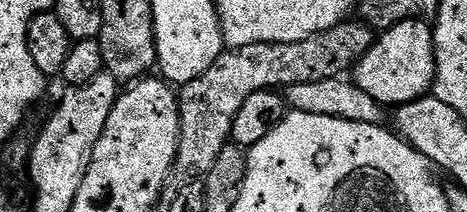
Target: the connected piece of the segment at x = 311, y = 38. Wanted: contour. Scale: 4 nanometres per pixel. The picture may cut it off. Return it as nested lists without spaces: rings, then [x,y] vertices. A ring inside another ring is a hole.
[[[346,21],[326,31],[309,35],[307,41],[294,43],[252,43],[246,47],[226,49],[195,81],[180,88],[179,145],[171,172],[174,180],[197,181],[215,165],[215,157],[231,142],[235,117],[251,93],[303,85],[303,81],[340,79],[352,72],[371,49],[373,28],[360,21]]]

